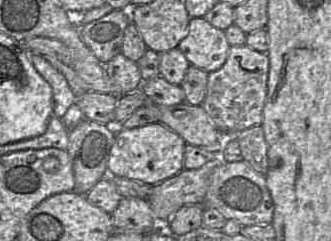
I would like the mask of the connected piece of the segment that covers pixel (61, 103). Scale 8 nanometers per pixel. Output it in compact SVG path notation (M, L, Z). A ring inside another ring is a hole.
M30 54L38 73L50 84L53 93L53 116L62 118L69 107L76 104L76 96L72 92L65 76L55 69L40 54Z

